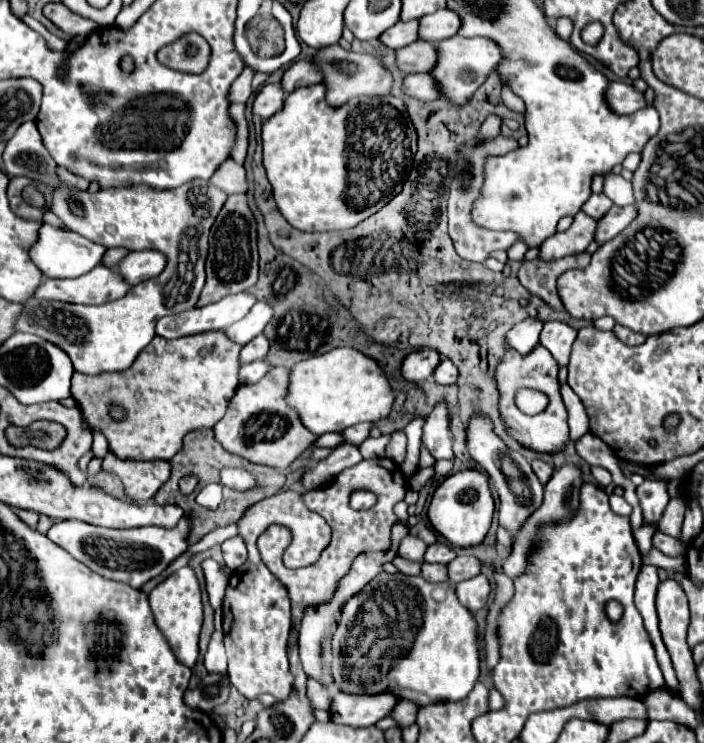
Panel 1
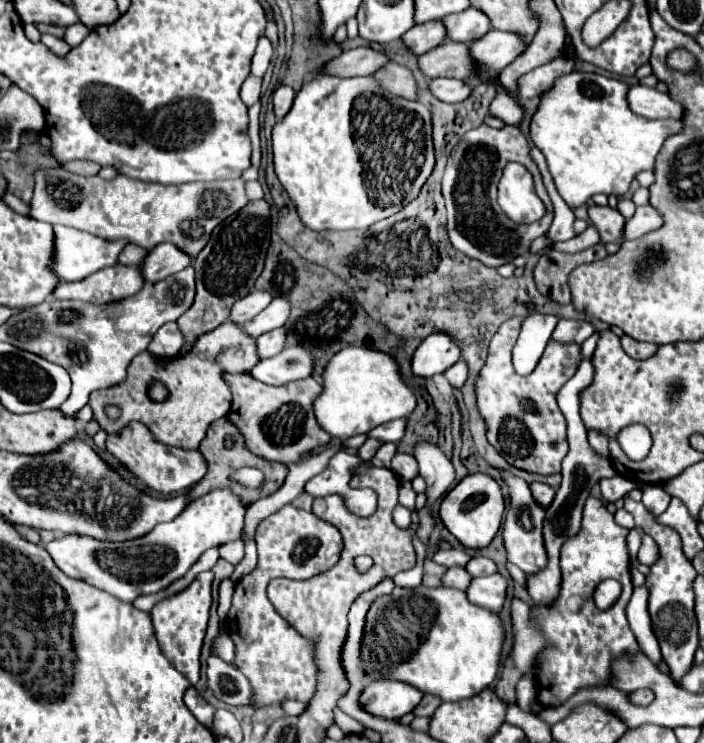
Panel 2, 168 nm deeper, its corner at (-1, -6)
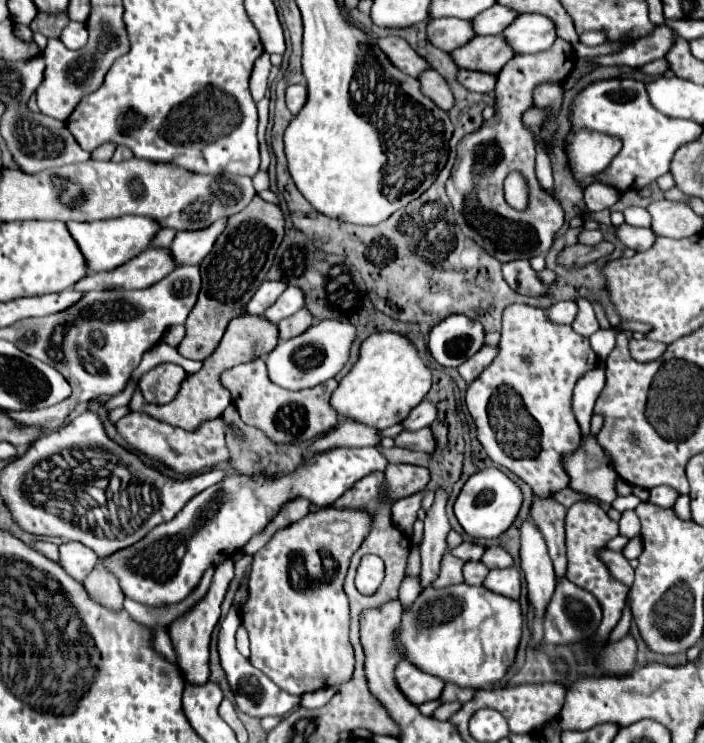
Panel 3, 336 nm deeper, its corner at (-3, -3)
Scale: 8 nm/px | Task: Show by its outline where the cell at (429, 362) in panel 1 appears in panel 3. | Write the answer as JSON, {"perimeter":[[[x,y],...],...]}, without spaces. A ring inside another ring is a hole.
{"perimeter":[[[452,314],[436,324],[428,338],[432,358],[440,366],[456,368],[484,346],[484,328],[468,316]]]}

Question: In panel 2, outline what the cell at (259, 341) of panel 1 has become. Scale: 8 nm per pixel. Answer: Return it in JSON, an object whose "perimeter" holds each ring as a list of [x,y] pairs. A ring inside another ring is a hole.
{"perimeter":[[[278,327],[274,331],[268,331],[268,333],[260,335],[256,339],[260,359],[266,359],[266,357],[272,357],[272,355],[280,353],[284,349],[284,343],[286,343],[286,327]]]}

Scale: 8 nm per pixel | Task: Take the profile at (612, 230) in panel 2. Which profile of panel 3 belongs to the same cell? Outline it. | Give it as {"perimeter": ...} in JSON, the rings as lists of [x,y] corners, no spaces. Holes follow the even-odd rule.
{"perimeter":[[[630,224],[616,226],[616,236],[626,248],[632,248],[632,250],[638,250],[638,252],[648,250],[656,240],[656,236],[650,228],[636,228],[636,226],[630,226]]]}

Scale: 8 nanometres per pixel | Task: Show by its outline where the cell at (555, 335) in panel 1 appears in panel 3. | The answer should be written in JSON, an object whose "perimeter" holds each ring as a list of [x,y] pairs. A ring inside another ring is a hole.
{"perimeter":[[[578,298],[578,314],[576,314],[574,322],[572,322],[572,328],[574,328],[574,332],[578,332],[584,338],[590,338],[594,332],[600,330],[594,308],[584,298]]]}

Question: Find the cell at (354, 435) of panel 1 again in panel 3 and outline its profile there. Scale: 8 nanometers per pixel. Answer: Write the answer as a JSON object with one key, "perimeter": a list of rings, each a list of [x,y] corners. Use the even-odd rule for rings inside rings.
{"perimeter":[[[424,400],[400,424],[404,426],[404,430],[414,432],[414,430],[420,430],[420,428],[430,426],[434,420],[436,420],[436,408],[434,408],[434,404],[430,404],[428,400]]]}

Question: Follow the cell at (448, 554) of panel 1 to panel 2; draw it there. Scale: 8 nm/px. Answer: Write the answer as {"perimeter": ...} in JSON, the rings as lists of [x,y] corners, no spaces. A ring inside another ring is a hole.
{"perimeter":[[[442,549],[432,559],[440,565],[446,565],[446,567],[464,567],[472,557],[462,549],[448,549],[448,551]]]}

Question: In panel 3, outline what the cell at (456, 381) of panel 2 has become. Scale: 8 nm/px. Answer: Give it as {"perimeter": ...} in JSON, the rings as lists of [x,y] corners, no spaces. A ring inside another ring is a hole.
{"perimeter":[[[482,346],[472,358],[468,358],[464,364],[458,366],[458,372],[460,372],[462,380],[464,380],[466,384],[474,382],[474,380],[480,376],[480,372],[490,364],[490,360],[492,360],[494,356],[496,356],[496,346],[494,346],[494,348]]]}

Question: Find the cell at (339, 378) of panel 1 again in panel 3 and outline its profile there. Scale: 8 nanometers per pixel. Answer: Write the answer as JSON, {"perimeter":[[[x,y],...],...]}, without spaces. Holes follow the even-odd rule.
{"perimeter":[[[394,332],[372,334],[362,342],[358,360],[340,380],[330,398],[330,406],[348,420],[384,430],[404,420],[404,416],[408,416],[408,412],[426,398],[430,384],[430,370],[418,358],[416,348],[408,338],[396,336]]]}

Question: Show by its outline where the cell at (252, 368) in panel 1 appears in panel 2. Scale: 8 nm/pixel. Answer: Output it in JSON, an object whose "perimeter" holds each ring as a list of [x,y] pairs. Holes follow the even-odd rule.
{"perimeter":[[[284,347],[278,355],[262,359],[252,375],[266,385],[286,385],[298,379],[306,379],[314,371],[314,357],[304,347]]]}

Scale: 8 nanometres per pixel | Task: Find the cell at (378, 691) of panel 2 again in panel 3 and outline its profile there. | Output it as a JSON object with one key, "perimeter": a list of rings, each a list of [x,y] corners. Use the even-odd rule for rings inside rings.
{"perimeter":[[[408,660],[398,662],[396,684],[398,684],[400,692],[416,706],[422,702],[428,702],[428,700],[436,700],[444,688],[442,680],[424,676],[424,672],[420,672],[418,668],[412,668],[412,664],[408,664]]]}

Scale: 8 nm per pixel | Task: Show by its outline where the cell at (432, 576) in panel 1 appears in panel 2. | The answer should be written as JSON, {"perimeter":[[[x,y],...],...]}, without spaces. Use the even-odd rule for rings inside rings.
{"perimeter":[[[450,567],[448,573],[444,575],[444,587],[456,587],[466,591],[470,585],[472,577],[468,575],[468,571],[464,567]]]}

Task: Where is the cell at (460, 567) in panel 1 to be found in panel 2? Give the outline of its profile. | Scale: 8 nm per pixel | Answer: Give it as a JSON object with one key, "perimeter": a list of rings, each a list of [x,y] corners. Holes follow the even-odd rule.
{"perimeter":[[[474,557],[474,559],[470,559],[470,563],[466,565],[466,569],[468,569],[468,573],[470,573],[472,577],[492,575],[492,573],[498,571],[496,563],[494,563],[492,559],[488,559],[488,557]]]}

